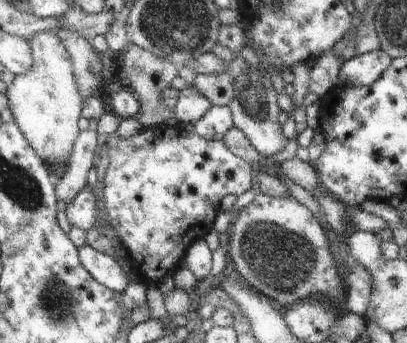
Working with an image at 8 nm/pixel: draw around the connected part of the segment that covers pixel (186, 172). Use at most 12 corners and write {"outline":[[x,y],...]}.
{"outline":[[179,126],[108,133],[103,195],[148,288],[251,163]]}

